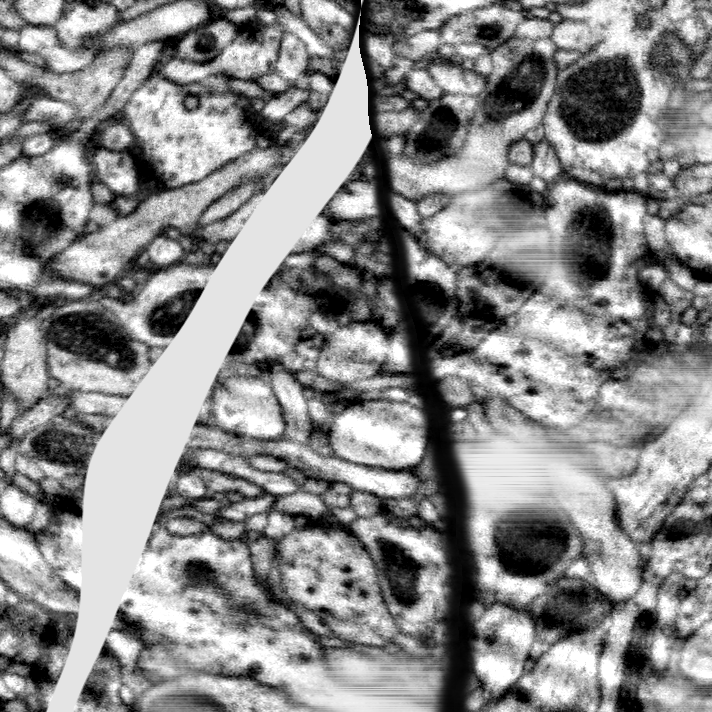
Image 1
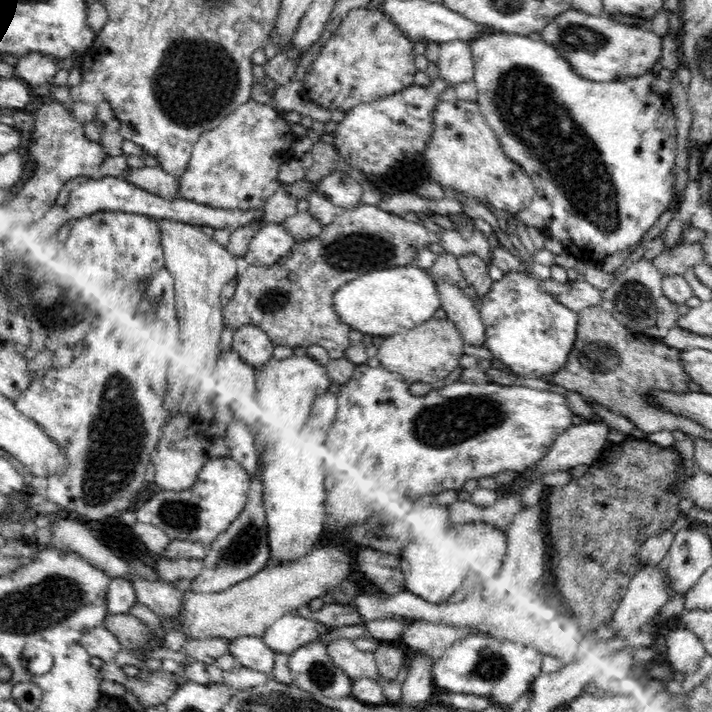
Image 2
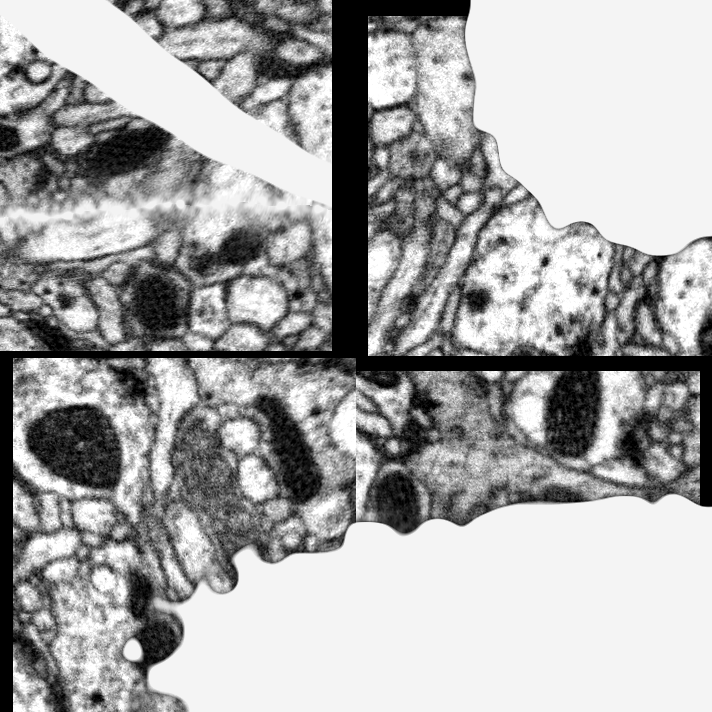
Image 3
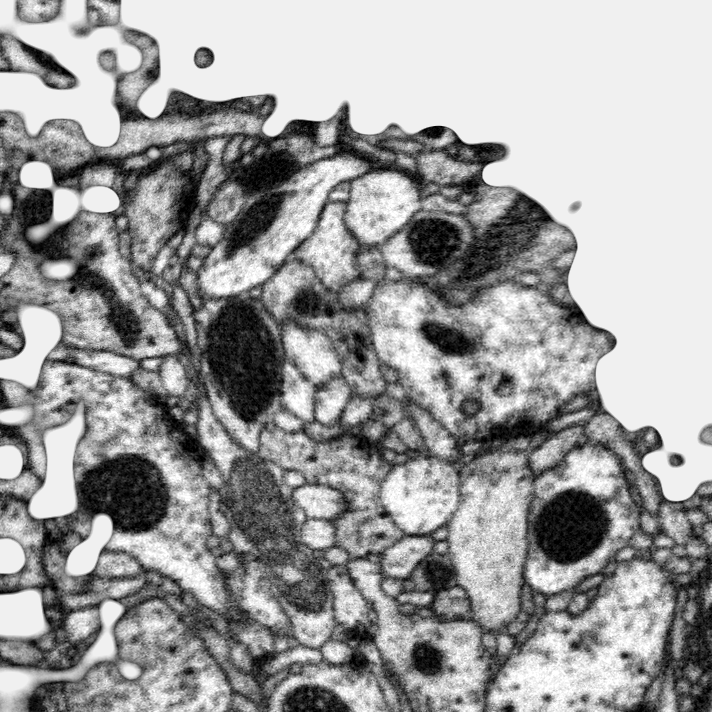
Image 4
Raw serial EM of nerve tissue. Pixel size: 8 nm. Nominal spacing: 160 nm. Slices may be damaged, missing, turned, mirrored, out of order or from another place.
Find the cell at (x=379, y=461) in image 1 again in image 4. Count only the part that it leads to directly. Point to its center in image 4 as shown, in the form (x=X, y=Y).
(x=422, y=496)

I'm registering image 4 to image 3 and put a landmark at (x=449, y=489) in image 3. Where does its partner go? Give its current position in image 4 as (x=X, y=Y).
(x=511, y=221)

